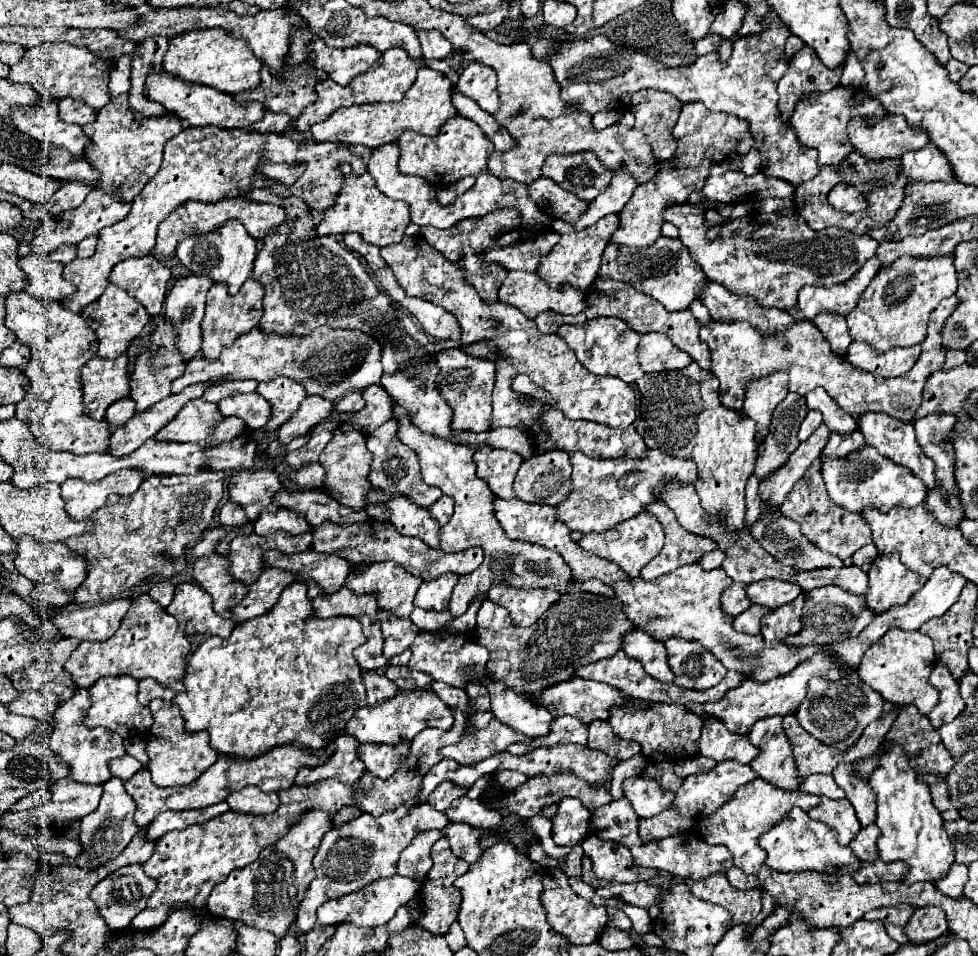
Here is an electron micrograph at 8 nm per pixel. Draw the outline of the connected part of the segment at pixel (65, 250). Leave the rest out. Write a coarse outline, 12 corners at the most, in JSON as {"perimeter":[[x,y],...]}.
{"perimeter":[[62,245],[50,257],[66,265],[76,259],[76,245]]}

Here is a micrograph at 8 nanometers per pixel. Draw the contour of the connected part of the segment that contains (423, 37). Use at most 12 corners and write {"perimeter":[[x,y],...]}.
{"perimeter":[[418,29],[424,57],[446,59],[452,45],[440,31]]}

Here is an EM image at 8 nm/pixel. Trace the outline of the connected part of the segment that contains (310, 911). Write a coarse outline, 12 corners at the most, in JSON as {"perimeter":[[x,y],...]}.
{"perimeter":[[428,803],[364,813],[322,837],[298,907],[310,931],[322,903],[394,875],[418,833],[448,817]]}

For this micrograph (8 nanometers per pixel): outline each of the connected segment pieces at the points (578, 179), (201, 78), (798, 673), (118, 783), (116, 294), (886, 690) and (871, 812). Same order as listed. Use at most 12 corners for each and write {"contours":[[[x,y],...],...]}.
{"contours":[[[590,151],[550,155],[542,175],[594,201],[610,183]],[[216,29],[170,39],[164,69],[236,95],[260,83],[248,41]],[[822,653],[794,673],[756,683],[690,709],[746,735],[758,719],[788,715],[816,675],[838,679]],[[118,777],[80,821],[76,865],[96,869],[140,831]],[[108,285],[82,319],[98,335],[98,355],[116,359],[150,315]],[[892,629],[858,675],[888,703],[928,715],[936,655],[920,631]],[[840,763],[832,775],[854,805],[862,827],[874,823],[876,793],[854,773]]]}

